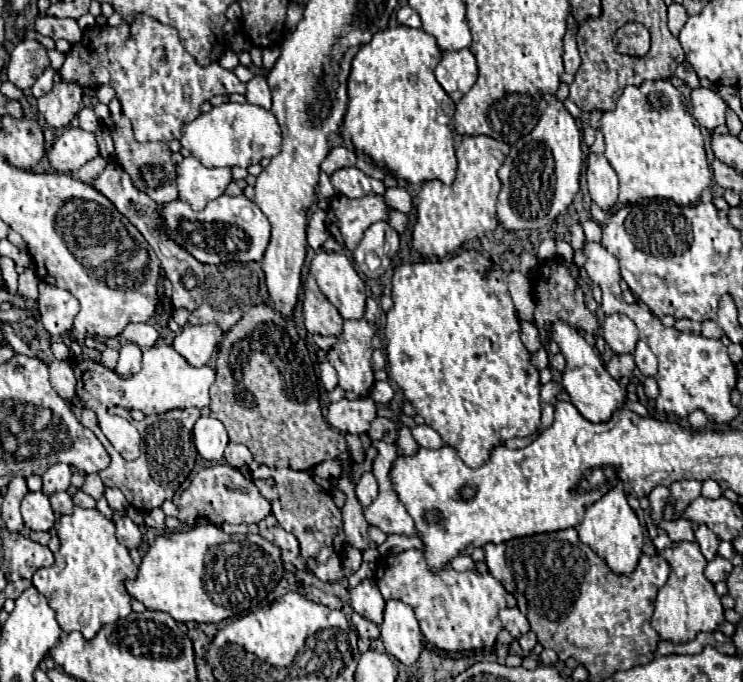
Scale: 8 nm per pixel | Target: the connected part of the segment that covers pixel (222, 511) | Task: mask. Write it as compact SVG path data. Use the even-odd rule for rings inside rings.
M216 464L200 470L190 486L182 492L178 502L178 520L184 526L200 526L200 524L258 524L272 512L270 502L258 492L258 488L240 474L240 470L228 464Z

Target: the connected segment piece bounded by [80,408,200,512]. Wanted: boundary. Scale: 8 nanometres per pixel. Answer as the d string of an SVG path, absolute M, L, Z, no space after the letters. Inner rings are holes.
M82 408L82 416L80 422L90 428L98 440L102 442L102 446L108 450L112 462L106 470L100 472L100 478L104 482L104 486L116 486L124 492L124 496L128 498L128 502L140 510L140 512L150 512L154 508L160 508L164 500L172 500L172 496L176 494L178 486L184 484L184 480L188 478L188 474L194 468L194 460L196 460L196 448L192 442L192 426L194 422L200 418L200 410L198 408L188 408L188 410L170 410L168 414L158 414L158 416L146 416L142 422L136 422L126 410L114 408L114 414L122 414L126 416L136 430L142 434L144 442L146 442L146 450L144 454L140 454L138 460L124 460L120 458L120 454L114 450L114 446L106 440L106 436L102 434L100 426L98 426L98 418L94 414L94 410ZM168 418L168 446L166 446L166 426L164 420Z

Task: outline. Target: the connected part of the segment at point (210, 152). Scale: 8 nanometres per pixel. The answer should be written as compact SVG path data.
M226 102L184 124L180 142L184 148L192 152L192 156L196 156L208 168L248 168L250 164L258 164L262 158L274 158L280 152L282 134L276 118L268 110L252 106L248 102Z

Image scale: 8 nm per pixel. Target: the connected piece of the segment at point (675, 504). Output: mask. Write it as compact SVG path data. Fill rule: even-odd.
M680 480L670 486L672 492L672 508L678 516L684 514L684 510L700 496L702 484L698 480Z

